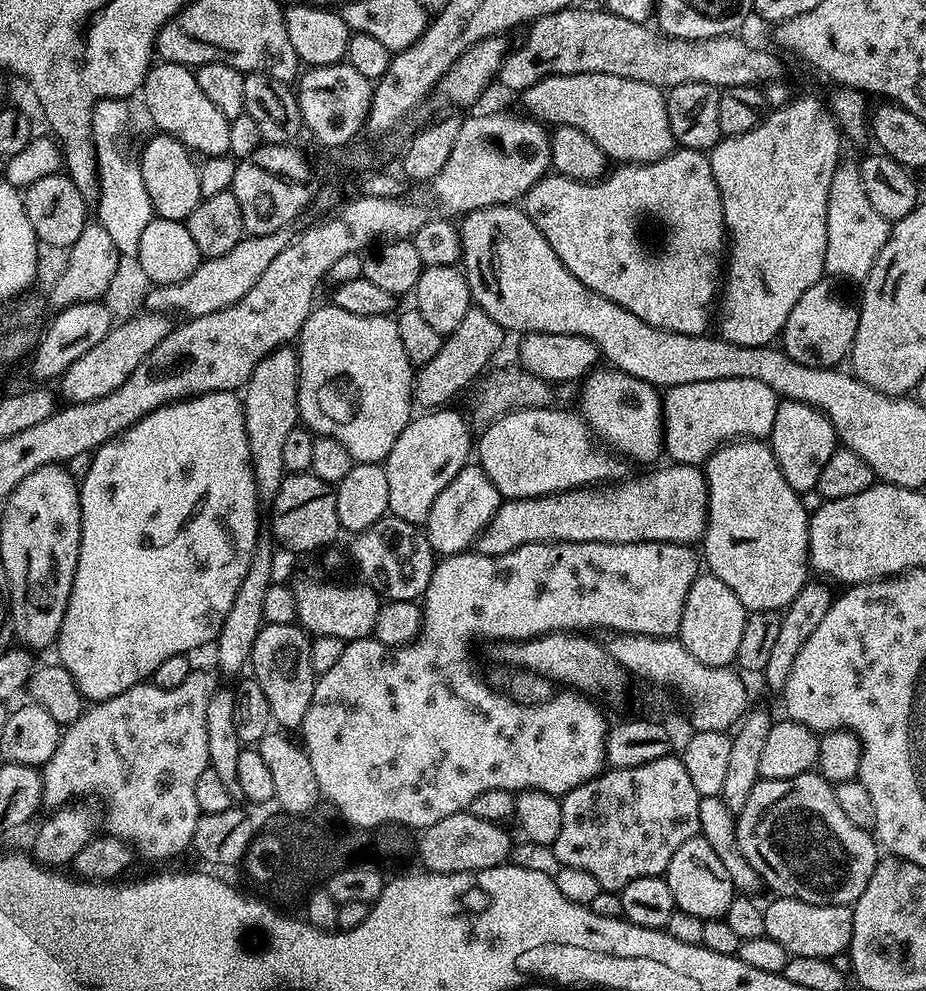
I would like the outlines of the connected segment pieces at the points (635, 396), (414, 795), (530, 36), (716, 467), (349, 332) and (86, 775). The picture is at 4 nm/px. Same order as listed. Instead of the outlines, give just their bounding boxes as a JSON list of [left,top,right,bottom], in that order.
[[579,366,664,464],[302,542,702,830],[498,6,784,92],[702,439,810,612],[298,302,414,464],[42,670,214,860]]

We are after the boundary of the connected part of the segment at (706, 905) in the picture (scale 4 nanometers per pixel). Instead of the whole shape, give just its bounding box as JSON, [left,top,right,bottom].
[666,834,734,921]

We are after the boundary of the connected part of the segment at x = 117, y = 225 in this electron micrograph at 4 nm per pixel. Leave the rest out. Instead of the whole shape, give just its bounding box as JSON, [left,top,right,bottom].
[91,100,154,258]

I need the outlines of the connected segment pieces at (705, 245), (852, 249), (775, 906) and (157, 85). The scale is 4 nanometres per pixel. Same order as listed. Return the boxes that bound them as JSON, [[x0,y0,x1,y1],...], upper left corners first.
[[522,147,726,336],[825,159,890,282],[763,895,854,960],[142,63,230,157]]

